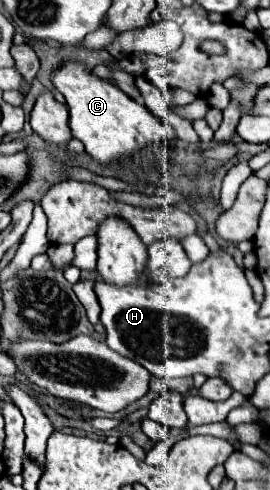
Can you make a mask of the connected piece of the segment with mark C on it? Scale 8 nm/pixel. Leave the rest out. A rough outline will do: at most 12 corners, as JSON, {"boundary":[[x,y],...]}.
{"boundary":[[66,61],[52,71],[72,137],[112,163],[172,137],[116,85]]}

